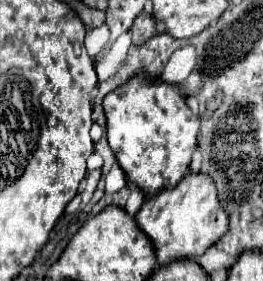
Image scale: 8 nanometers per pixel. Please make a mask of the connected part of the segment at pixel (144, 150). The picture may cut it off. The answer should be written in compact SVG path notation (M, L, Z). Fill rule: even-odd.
M132 78L130 82L126 82L126 86L120 86L116 92L104 98L104 110L108 144L116 154L116 160L124 170L128 184L136 186L146 196L154 196L166 188L174 188L188 172L200 130L200 118L198 114L190 112L190 108L186 106L186 98L180 94L180 88L172 84L158 84L158 80L154 78Z

